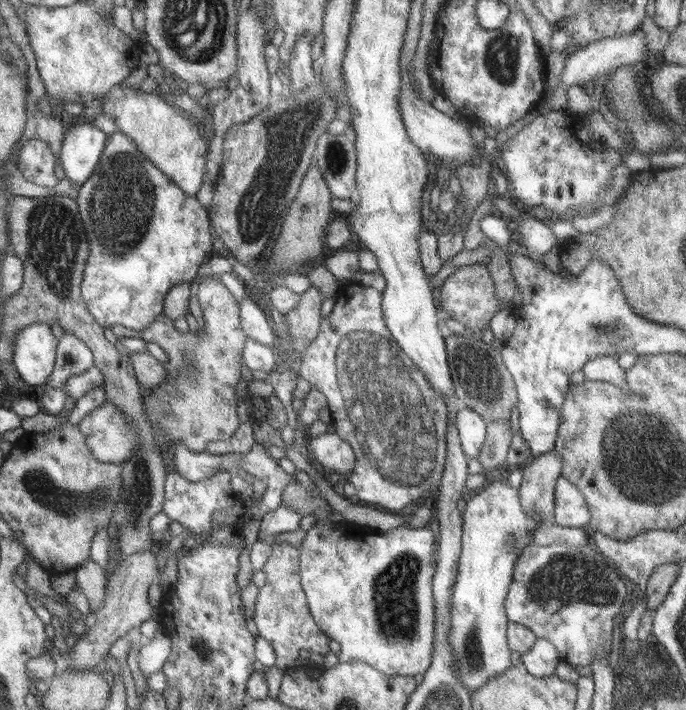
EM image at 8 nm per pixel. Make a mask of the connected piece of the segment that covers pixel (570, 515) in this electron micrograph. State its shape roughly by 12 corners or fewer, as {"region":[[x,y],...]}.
{"region":[[556,481],[555,524],[584,528],[592,519],[583,492]]}

